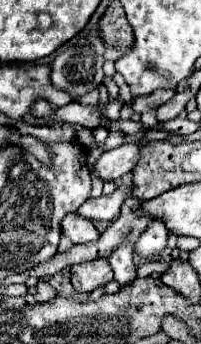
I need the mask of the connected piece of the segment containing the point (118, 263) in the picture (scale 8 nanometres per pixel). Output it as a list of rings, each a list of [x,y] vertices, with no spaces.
[[[121,242],[113,254],[109,256],[109,264],[115,272],[115,280],[125,286],[135,280],[135,264],[133,264],[133,242]]]

